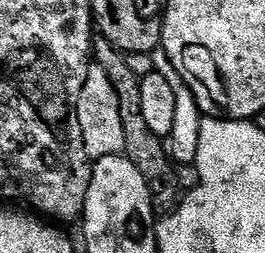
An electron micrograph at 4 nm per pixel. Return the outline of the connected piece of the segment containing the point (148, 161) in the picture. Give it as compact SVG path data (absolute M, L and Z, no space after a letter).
M103 36L97 37L93 41L92 53L95 65L101 66L105 70L106 76L109 77L110 83L117 92L118 107L121 109L122 129L125 132L123 153L134 164L134 168L138 168L138 172L142 172L142 180L146 180L146 184L150 188L153 211L171 212L175 210L178 205L178 194L176 198L176 174L172 171L174 163L165 143L158 136L154 136L154 132L150 132L146 119L142 117L141 75L132 71L132 66L128 63L131 61L121 51L117 50L114 44L110 44L110 40L106 40Z

